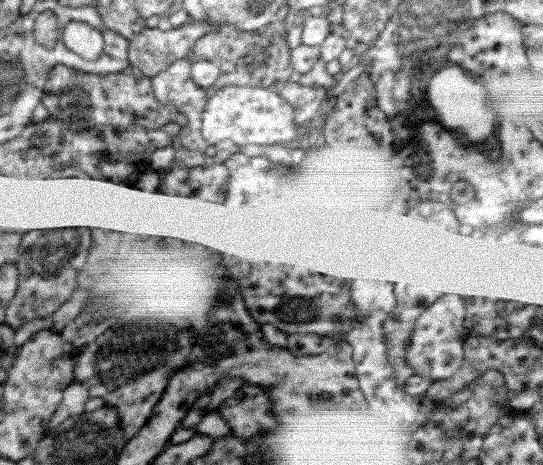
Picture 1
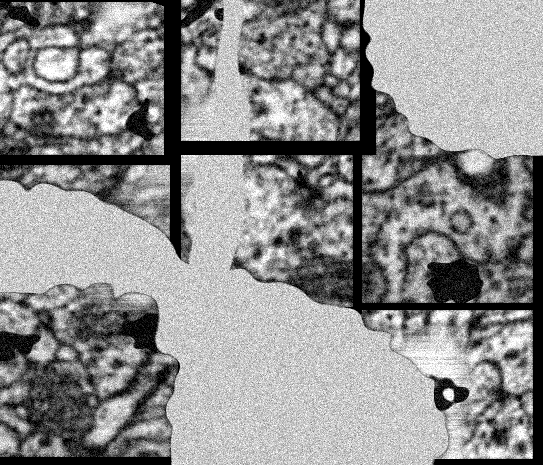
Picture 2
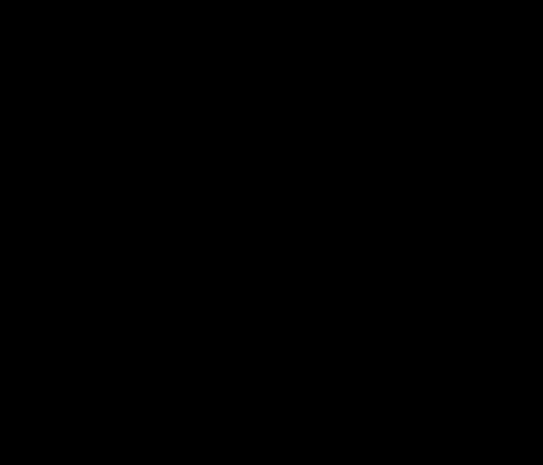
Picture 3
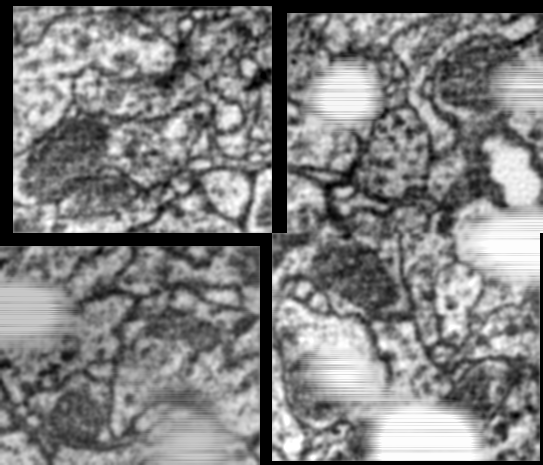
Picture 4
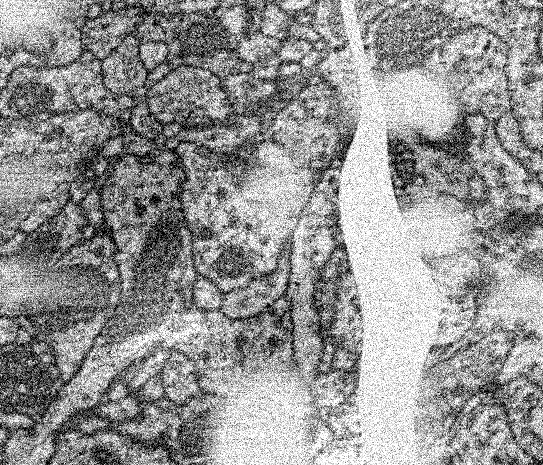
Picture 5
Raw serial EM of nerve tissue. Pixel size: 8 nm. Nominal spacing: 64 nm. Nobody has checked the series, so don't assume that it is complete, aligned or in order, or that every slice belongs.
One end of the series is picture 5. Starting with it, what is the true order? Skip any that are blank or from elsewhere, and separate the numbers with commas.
5, 1, 2, 4

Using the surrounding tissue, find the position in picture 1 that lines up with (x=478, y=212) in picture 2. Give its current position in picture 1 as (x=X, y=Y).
(x=478, y=182)

